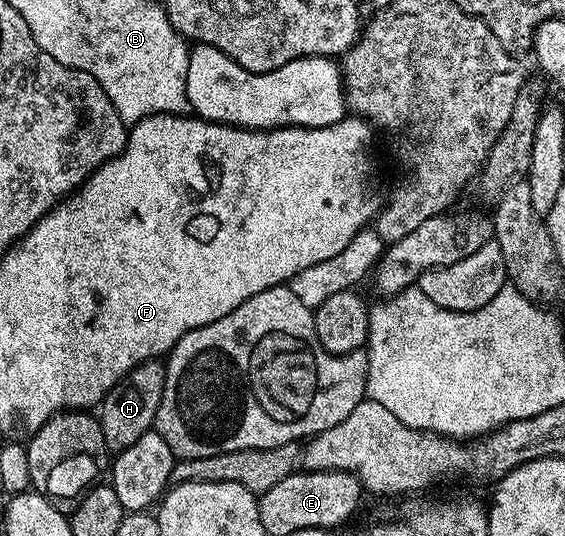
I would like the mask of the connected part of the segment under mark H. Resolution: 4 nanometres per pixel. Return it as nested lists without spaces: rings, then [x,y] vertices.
[[[162,361],[142,362],[133,368],[103,397],[97,407],[101,436],[105,438],[108,451],[118,452],[129,448],[155,425],[157,404],[161,404],[161,392],[165,384],[165,366]]]

